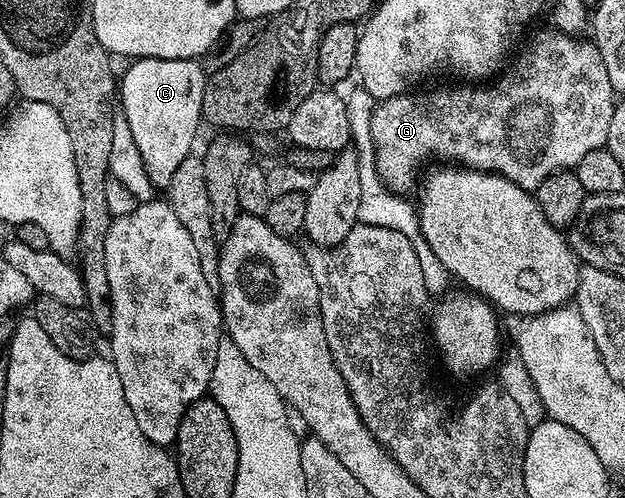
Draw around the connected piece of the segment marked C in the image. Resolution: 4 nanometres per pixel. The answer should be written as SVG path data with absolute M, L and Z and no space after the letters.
M154 57L138 58L134 60L130 65L132 65L119 79L118 88L118 98L119 105L121 108L121 113L126 117L129 129L131 129L132 139L134 140L137 149L141 155L143 163L147 161L153 161L153 165L157 165L157 173L169 173L169 167L165 165L165 161L177 161L180 165L183 159L192 154L193 143L197 135L197 129L199 123L202 124L202 101L203 101L203 91L205 90L205 83L207 80L207 73L204 66L194 58L189 58L187 60L159 60Z

